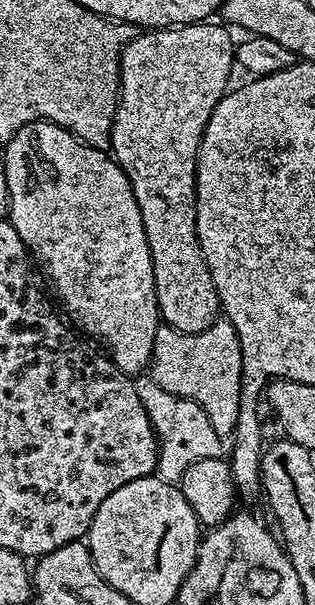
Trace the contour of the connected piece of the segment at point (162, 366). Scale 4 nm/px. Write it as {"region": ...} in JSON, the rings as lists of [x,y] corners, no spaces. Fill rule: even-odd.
{"region":[[[219,318],[203,332],[181,332],[171,324],[159,323],[148,372],[154,377],[155,382],[170,395],[191,399],[192,402],[202,406],[205,414],[208,414],[208,418],[211,419],[213,429],[220,437],[226,438],[233,433],[238,417],[238,403],[244,391],[244,385],[242,385],[244,365],[238,335],[230,320]]]}

